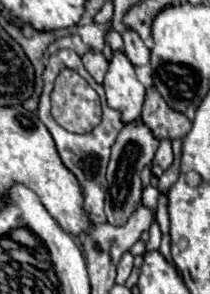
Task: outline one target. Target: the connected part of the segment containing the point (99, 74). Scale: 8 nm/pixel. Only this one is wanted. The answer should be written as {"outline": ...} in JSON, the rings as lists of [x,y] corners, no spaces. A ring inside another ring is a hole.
{"outline":[[[88,52],[88,54],[82,56],[82,62],[84,62],[84,68],[88,70],[88,74],[90,74],[98,84],[102,84],[104,74],[106,74],[106,70],[108,70],[106,58],[104,58],[100,52]]]}

